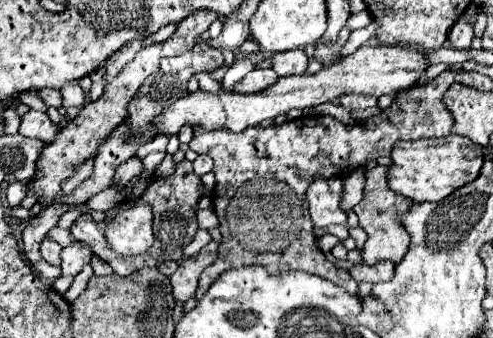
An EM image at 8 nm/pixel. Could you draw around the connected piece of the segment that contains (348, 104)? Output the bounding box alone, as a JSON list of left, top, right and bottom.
[340,95,378,109]

